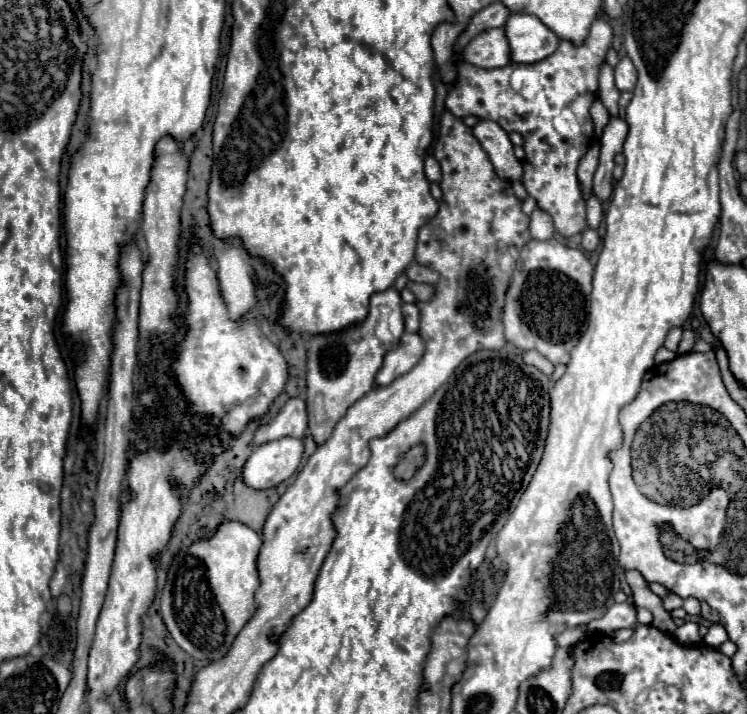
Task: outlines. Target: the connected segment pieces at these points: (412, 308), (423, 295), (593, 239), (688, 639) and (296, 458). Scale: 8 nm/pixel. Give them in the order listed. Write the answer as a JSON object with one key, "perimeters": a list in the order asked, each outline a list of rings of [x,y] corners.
{"perimeters":[[[[404,304],[402,314],[404,314],[406,330],[416,332],[420,328],[420,310],[418,310],[418,306],[416,304]]],[[[408,282],[408,288],[414,292],[414,296],[416,296],[416,300],[420,300],[420,302],[428,302],[428,300],[432,300],[432,296],[434,296],[434,286],[430,286],[430,284],[416,284],[416,282]]],[[[586,228],[586,230],[582,232],[582,246],[584,246],[584,250],[592,252],[592,250],[598,248],[598,244],[600,244],[600,236],[598,236],[598,232],[592,230],[592,228]]],[[[684,622],[676,632],[674,636],[682,642],[682,644],[690,644],[690,646],[698,646],[702,644],[702,638],[698,634],[698,624],[696,622]]],[[[280,438],[280,442],[258,446],[242,466],[242,480],[256,490],[274,488],[296,472],[302,454],[300,438]]]]}

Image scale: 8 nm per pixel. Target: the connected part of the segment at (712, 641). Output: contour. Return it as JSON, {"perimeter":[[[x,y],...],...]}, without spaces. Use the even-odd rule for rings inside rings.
{"perimeter":[[[712,624],[710,628],[708,628],[708,634],[704,636],[704,642],[708,644],[708,646],[712,646],[712,648],[718,648],[722,642],[726,642],[728,640],[728,634],[726,634],[726,630],[724,630],[724,626],[720,626],[720,624]]]}

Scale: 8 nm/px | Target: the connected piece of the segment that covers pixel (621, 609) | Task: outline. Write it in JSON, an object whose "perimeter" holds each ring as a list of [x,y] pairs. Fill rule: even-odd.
{"perimeter":[[[614,604],[604,616],[592,620],[588,624],[588,628],[592,632],[600,632],[604,636],[610,636],[614,630],[620,630],[620,628],[632,628],[636,622],[636,612],[630,604]]]}

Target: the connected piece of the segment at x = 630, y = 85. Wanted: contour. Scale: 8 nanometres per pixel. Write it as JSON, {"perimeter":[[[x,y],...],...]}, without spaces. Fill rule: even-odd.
{"perimeter":[[[628,56],[620,58],[620,62],[614,68],[614,78],[616,78],[616,88],[632,92],[636,86],[636,68]]]}

